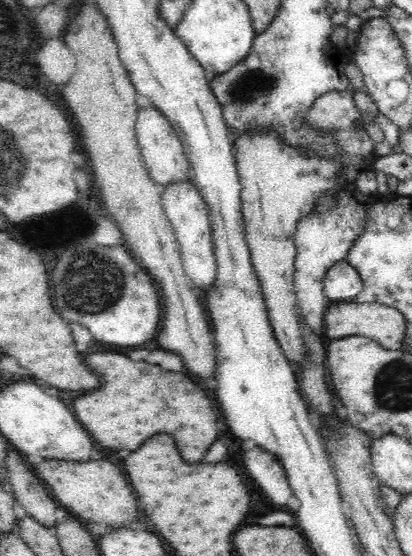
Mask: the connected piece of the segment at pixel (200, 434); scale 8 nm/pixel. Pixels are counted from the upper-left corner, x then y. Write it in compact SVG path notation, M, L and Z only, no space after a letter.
M89 353L87 367L99 373L101 387L73 401L77 421L93 439L109 449L135 451L155 433L167 433L175 439L181 457L197 463L217 440L217 415L207 393L183 373L163 371L157 365L131 361L121 353Z

